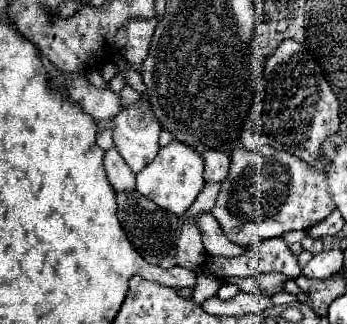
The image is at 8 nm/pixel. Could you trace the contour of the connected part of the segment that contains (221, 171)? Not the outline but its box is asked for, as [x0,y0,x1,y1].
[203,150,229,182]

